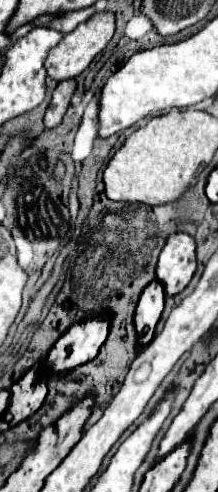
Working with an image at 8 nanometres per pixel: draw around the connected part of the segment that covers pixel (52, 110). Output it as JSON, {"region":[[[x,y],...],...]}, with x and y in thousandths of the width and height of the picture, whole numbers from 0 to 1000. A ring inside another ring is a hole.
{"region":[[[344,161],[280,165],[280,169],[261,173],[261,181],[243,185],[234,213],[225,213],[225,222],[216,222],[206,238],[197,238],[197,250],[206,250],[206,258],[243,262],[243,258],[261,258],[261,254],[280,250],[289,234],[307,230],[317,213],[326,213],[326,197],[335,197],[344,181],[353,181],[353,165],[344,165]]]}

